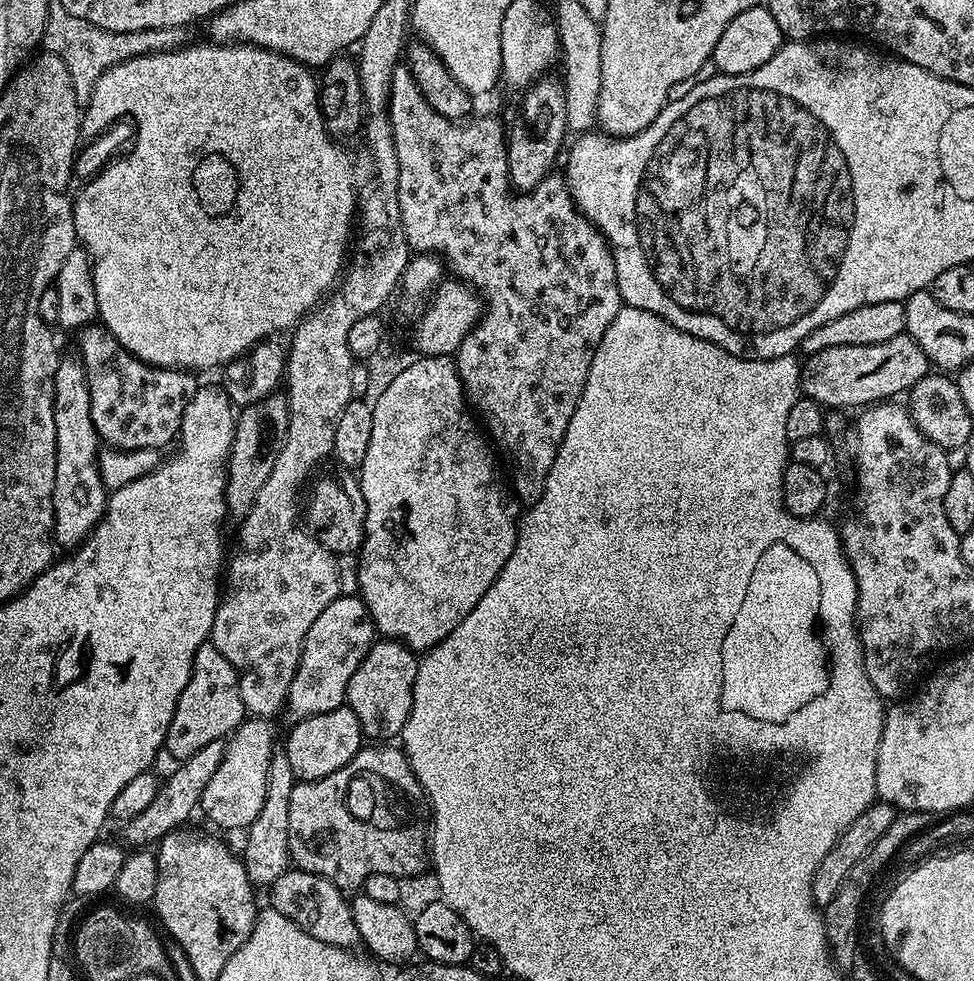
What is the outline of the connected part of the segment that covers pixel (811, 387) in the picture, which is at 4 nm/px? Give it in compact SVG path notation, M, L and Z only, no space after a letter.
M905 334L890 338L890 342L874 342L874 346L830 346L830 350L818 350L818 354L807 357L800 369L800 391L809 400L828 410L863 409L877 402L888 402L901 392L907 393L923 376L929 375L930 365L926 354Z

